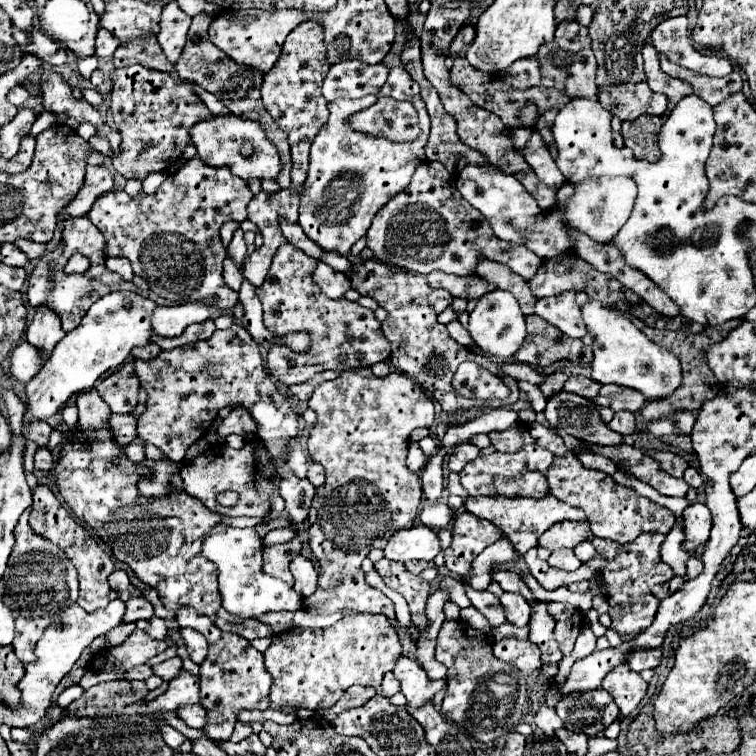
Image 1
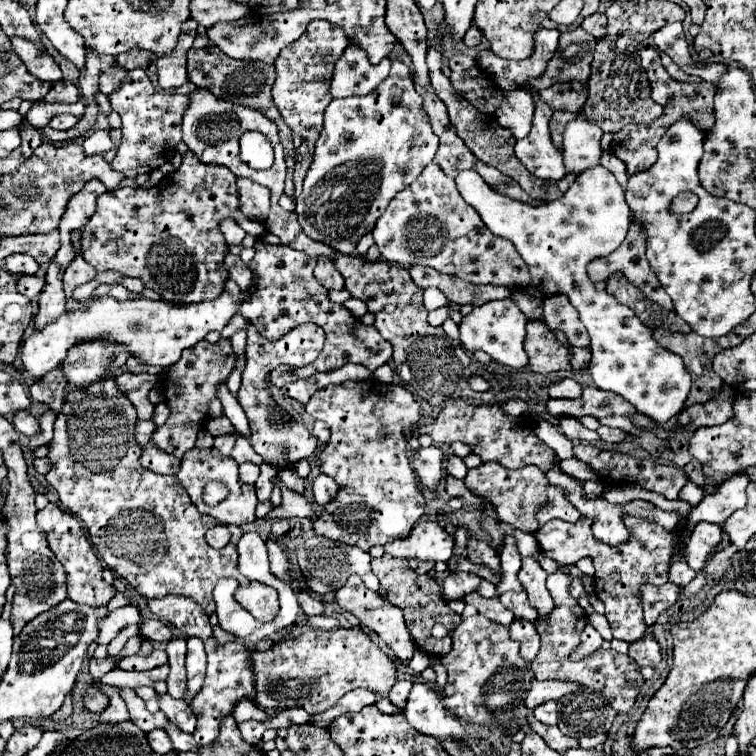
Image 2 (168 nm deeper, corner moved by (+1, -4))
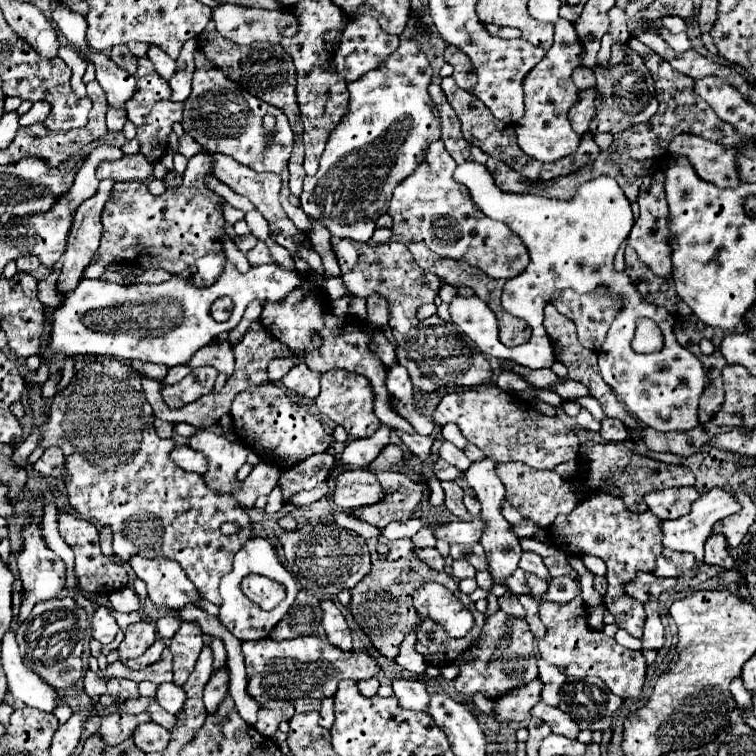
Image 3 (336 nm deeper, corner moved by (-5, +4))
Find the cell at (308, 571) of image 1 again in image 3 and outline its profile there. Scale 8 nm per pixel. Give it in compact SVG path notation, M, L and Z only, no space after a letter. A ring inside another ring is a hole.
M321 599L321 613L323 613L321 623L323 623L323 629L327 633L327 639L331 643L335 643L337 647L341 647L343 651L353 649L349 625L347 625L343 613L337 609L337 605L329 599Z

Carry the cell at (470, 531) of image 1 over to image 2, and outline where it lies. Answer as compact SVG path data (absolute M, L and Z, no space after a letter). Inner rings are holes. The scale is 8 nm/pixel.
M459 527L457 533L455 533L455 539L457 539L457 547L455 547L455 555L465 555L467 551L467 541L469 541L469 529L467 527Z

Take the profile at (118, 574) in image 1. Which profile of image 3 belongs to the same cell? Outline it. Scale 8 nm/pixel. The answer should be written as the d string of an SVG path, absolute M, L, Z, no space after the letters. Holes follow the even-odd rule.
M102 527L100 529L100 547L101 550L104 554L109 559L113 558L113 553L112 553L112 531L109 527Z

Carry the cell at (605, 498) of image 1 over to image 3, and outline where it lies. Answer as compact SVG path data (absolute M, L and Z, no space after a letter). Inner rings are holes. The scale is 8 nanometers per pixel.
M679 487L679 489L651 491L645 495L645 503L659 519L679 519L691 509L697 497L699 491L695 491L695 487Z

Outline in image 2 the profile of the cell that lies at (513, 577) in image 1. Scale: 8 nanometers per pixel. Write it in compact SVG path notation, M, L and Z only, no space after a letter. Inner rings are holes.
M475 535L469 537L467 557L473 559L473 563L483 563L487 567L493 567L495 571L499 569L499 553L491 545L487 545L485 541L479 541Z

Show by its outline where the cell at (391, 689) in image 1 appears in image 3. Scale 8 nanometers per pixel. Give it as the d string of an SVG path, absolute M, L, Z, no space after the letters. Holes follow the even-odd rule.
M397 679L397 681L393 681L393 693L399 699L399 705L403 709L427 711L429 693L427 693L427 689L421 681L417 681L417 679Z

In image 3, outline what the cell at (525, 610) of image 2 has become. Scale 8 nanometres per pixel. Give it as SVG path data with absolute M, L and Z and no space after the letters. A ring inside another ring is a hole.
M525 573L527 575L527 587L529 587L529 597L535 597L537 601L543 599L543 591L547 591L547 581L543 579L535 579L535 575Z

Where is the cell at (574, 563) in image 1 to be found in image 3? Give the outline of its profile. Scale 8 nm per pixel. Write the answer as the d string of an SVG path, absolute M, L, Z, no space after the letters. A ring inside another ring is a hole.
M577 595L571 603L541 603L539 617L547 627L547 635L539 639L537 649L541 651L541 659L559 667L565 677L599 677L605 685L619 697L637 697L645 683L645 657L641 651L631 651L621 647L613 637L607 637L603 631L593 631L587 627L587 607L581 595Z

